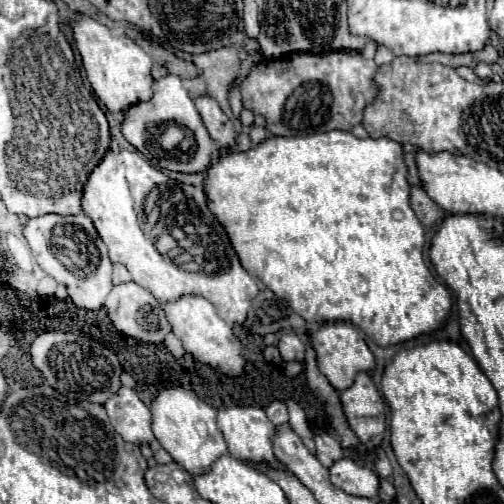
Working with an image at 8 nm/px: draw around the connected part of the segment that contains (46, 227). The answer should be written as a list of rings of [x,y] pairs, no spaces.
[[[42,215],[36,219],[28,219],[24,225],[24,235],[32,253],[48,275],[52,275],[60,285],[66,287],[68,297],[76,307],[98,311],[110,289],[112,289],[112,261],[108,259],[108,249],[98,237],[90,217],[80,215]]]

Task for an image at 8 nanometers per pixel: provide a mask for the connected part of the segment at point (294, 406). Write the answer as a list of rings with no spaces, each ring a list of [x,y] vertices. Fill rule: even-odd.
[[[288,399],[288,401],[286,401],[286,407],[288,407],[288,413],[290,413],[290,421],[288,421],[290,427],[298,433],[298,437],[304,441],[304,445],[316,455],[316,445],[314,445],[312,433],[310,433],[310,429],[308,429],[304,409],[302,409],[294,399]]]

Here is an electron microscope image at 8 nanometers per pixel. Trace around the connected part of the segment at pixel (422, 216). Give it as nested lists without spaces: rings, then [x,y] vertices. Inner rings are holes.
[[[412,187],[410,193],[410,207],[414,209],[416,217],[420,219],[420,223],[424,227],[432,227],[436,225],[436,221],[440,221],[442,217],[446,217],[446,211],[442,211],[428,195],[422,187]]]

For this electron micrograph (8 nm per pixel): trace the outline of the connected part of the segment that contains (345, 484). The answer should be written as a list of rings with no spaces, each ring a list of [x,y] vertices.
[[[344,457],[330,467],[330,483],[344,493],[356,497],[378,495],[378,475],[366,465],[358,465],[352,457]]]

